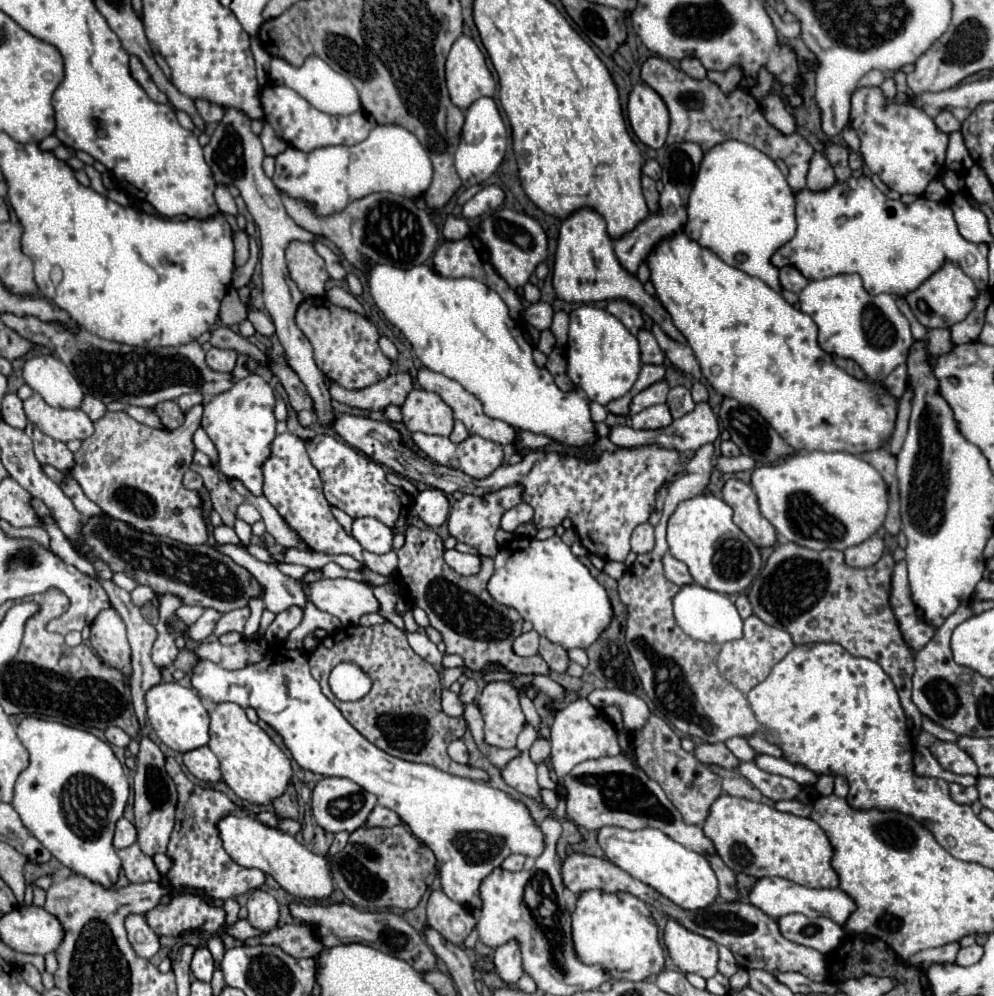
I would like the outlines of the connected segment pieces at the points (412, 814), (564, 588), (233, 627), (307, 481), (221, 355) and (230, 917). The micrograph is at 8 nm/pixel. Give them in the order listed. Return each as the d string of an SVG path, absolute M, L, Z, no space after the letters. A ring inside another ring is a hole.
M274 646L260 664L250 664L242 670L226 670L210 660L200 660L192 674L192 686L196 690L200 690L202 696L208 700L236 702L242 708L248 708L248 706L256 708L258 716L284 738L286 748L292 752L294 760L304 770L310 770L314 774L322 774L322 776L348 778L348 780L354 780L356 784L360 784L364 790L376 794L378 804L398 812L402 822L410 826L412 834L416 838L420 838L434 852L434 856L438 860L438 868L440 868L440 880L442 880L444 894L450 900L464 904L470 910L480 908L478 886L494 868L498 868L504 862L504 858L508 858L514 852L538 858L544 850L544 834L542 834L540 826L536 826L536 822L530 816L530 810L526 808L524 802L514 800L506 792L496 790L482 780L460 778L460 776L442 772L428 764L416 764L416 762L406 762L406 760L394 758L394 756L386 754L384 750L376 748L372 742L368 742L342 716L342 712L322 694L320 684L310 674L308 654L304 650L296 652L296 650L288 650L284 646Z
M560 536L546 540L512 538L494 558L494 574L488 580L490 596L532 622L540 636L564 648L588 648L612 620L612 606L606 590L590 570L570 552Z
M238 608L238 610L232 610L228 614L224 614L218 622L216 622L216 628L214 628L214 636L220 638L222 634L228 634L228 632L240 632L244 630L244 622L246 618L250 616L250 610L248 608Z
M286 432L286 434L278 434L272 444L270 444L270 456L268 460L262 464L262 474L264 474L264 496L268 498L268 502L278 510L278 514L288 522L288 526L314 550L314 552L322 552L322 554L350 554L352 558L356 558L358 562L366 564L370 570L382 574L382 576L390 576L396 570L396 552L390 550L388 554L372 554L364 548L360 548L360 544L356 544L356 540L352 536L348 536L344 532L344 528L340 528L338 520L332 516L330 512L330 504L322 494L322 480L318 476L318 470L312 466L308 454L306 454L306 444L304 440L300 440L298 436Z
M210 348L206 352L206 364L216 372L232 372L236 364L238 352L234 350L222 350L222 348Z
M226 900L224 902L224 910L226 910L226 920L224 920L224 926L232 926L236 920L238 920L238 902L236 900Z

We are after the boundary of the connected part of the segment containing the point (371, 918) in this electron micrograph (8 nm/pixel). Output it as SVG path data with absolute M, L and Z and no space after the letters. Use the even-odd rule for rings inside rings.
M292 902L290 912L294 918L300 918L302 922L314 926L316 936L328 948L332 948L336 944L358 942L358 944L368 944L376 950L382 950L386 954L394 954L396 958L406 960L420 974L430 972L436 966L436 956L434 956L432 948L420 938L420 934L404 918L400 918L392 912L360 912L360 910L352 908L350 904L330 904L330 906L312 904L312 906L306 906L302 902Z

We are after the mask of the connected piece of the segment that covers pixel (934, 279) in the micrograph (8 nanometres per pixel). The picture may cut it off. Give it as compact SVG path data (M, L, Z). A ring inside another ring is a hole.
M946 262L918 290L910 292L906 296L906 302L910 304L912 312L920 320L920 324L924 324L926 328L950 328L950 326L962 322L970 314L970 310L974 308L976 296L978 296L978 290L976 290L974 282L960 270L960 266L952 264L952 262ZM918 300L924 300L928 304L930 312L920 312L918 310Z

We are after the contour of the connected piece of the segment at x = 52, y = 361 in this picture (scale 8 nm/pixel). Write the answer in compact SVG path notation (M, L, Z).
M36 356L24 364L24 382L54 408L80 408L84 392L56 356Z

